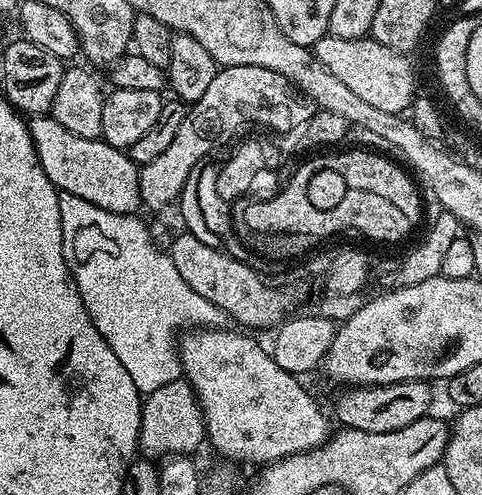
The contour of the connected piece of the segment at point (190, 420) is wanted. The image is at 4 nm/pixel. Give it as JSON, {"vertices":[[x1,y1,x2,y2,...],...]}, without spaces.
{"vertices":[[183,377,174,379,163,388,157,388,143,399,140,408,139,453,149,460,165,456,192,456,195,450,205,445,204,413,196,399,194,388]]}

